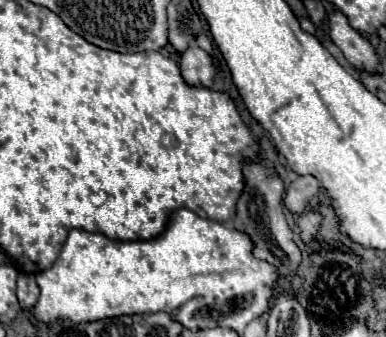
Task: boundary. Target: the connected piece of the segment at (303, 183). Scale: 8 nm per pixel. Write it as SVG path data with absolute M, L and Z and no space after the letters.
M298 176L290 188L286 190L286 196L284 196L284 206L290 210L290 212L296 212L296 214L302 214L310 200L318 194L320 190L320 184L314 176Z

